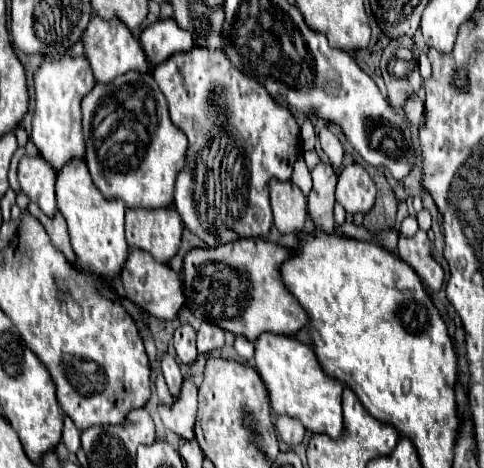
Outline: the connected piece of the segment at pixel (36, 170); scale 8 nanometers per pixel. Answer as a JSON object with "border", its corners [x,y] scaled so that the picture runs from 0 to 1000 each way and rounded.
{"border":[[[50,335],[37,353],[37,387],[45,408],[74,434],[95,459],[112,459],[116,451],[116,417],[112,417],[112,387],[116,365],[91,335]]]}

